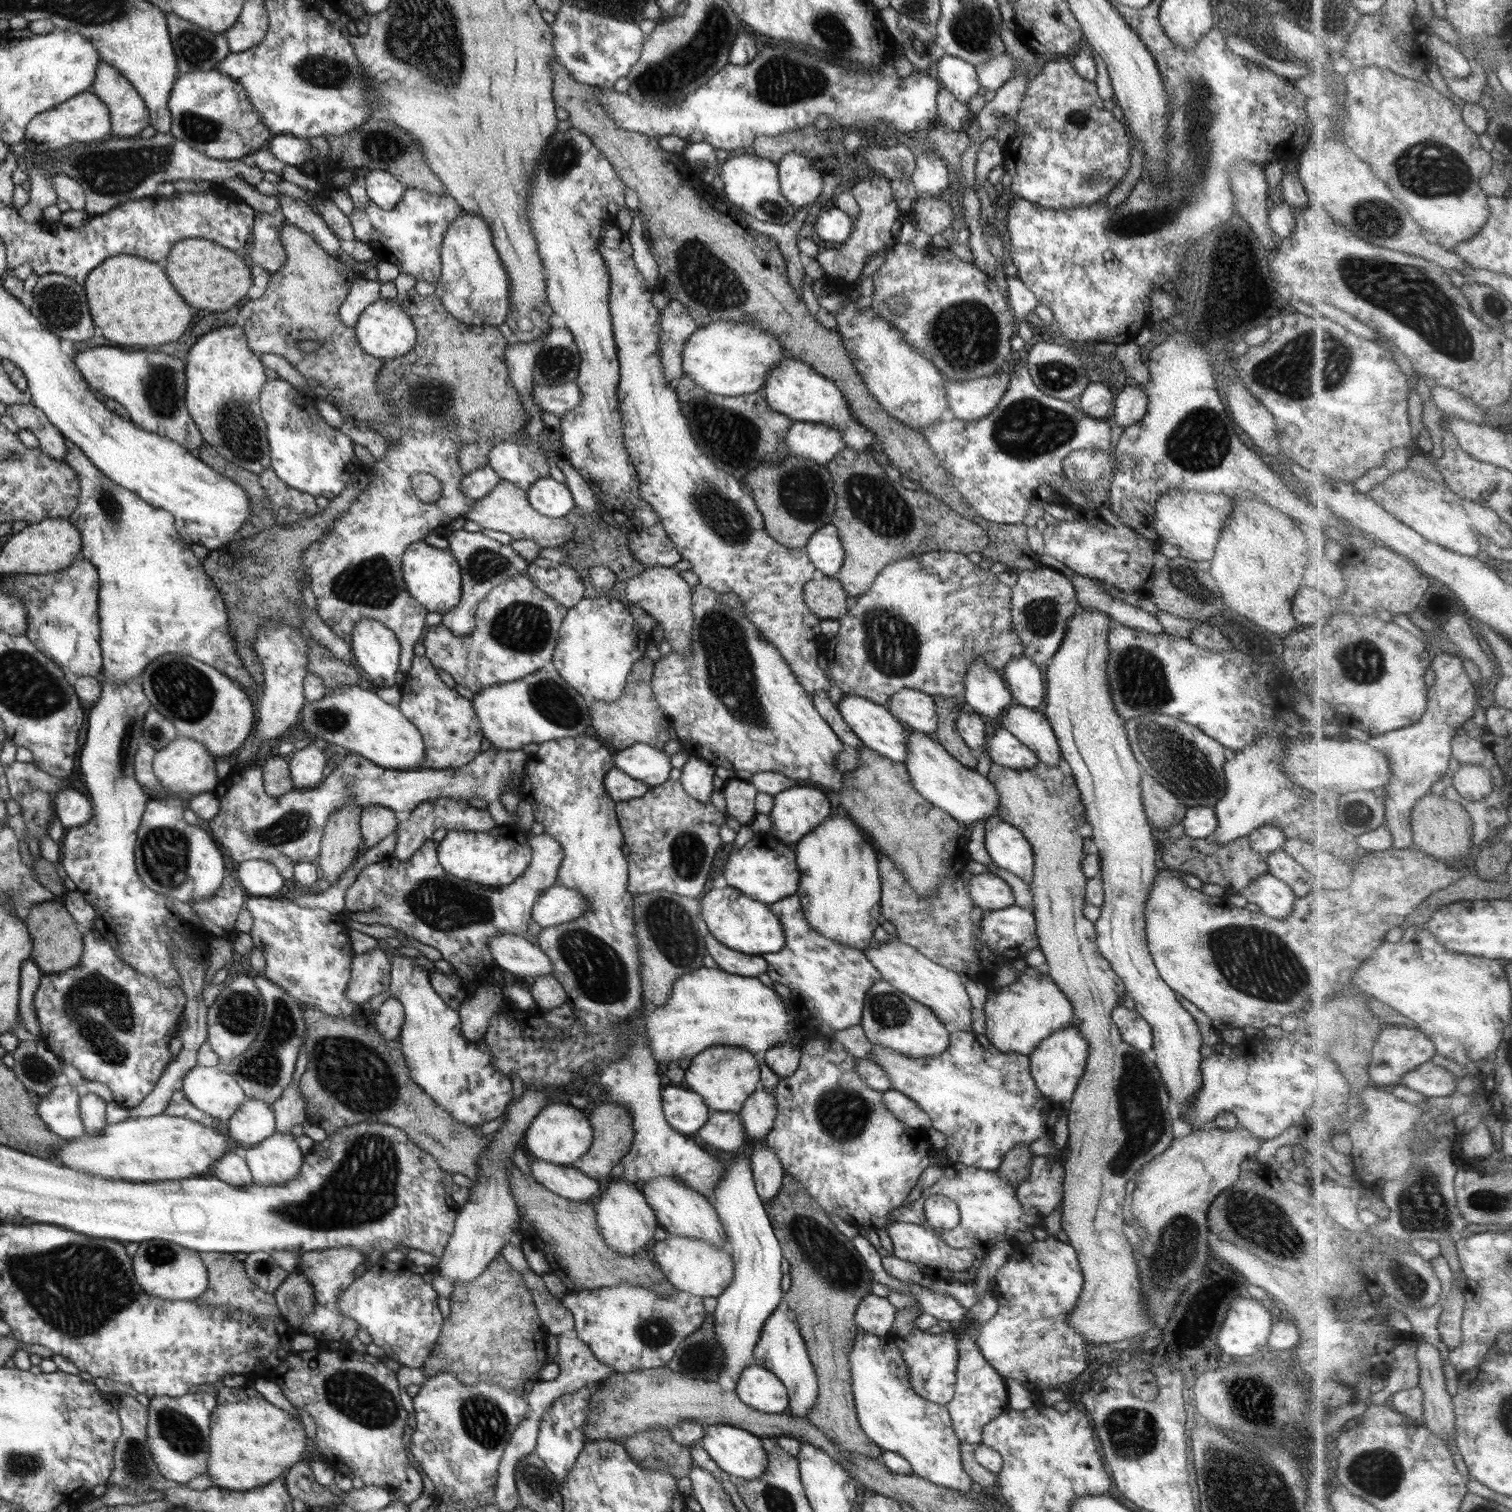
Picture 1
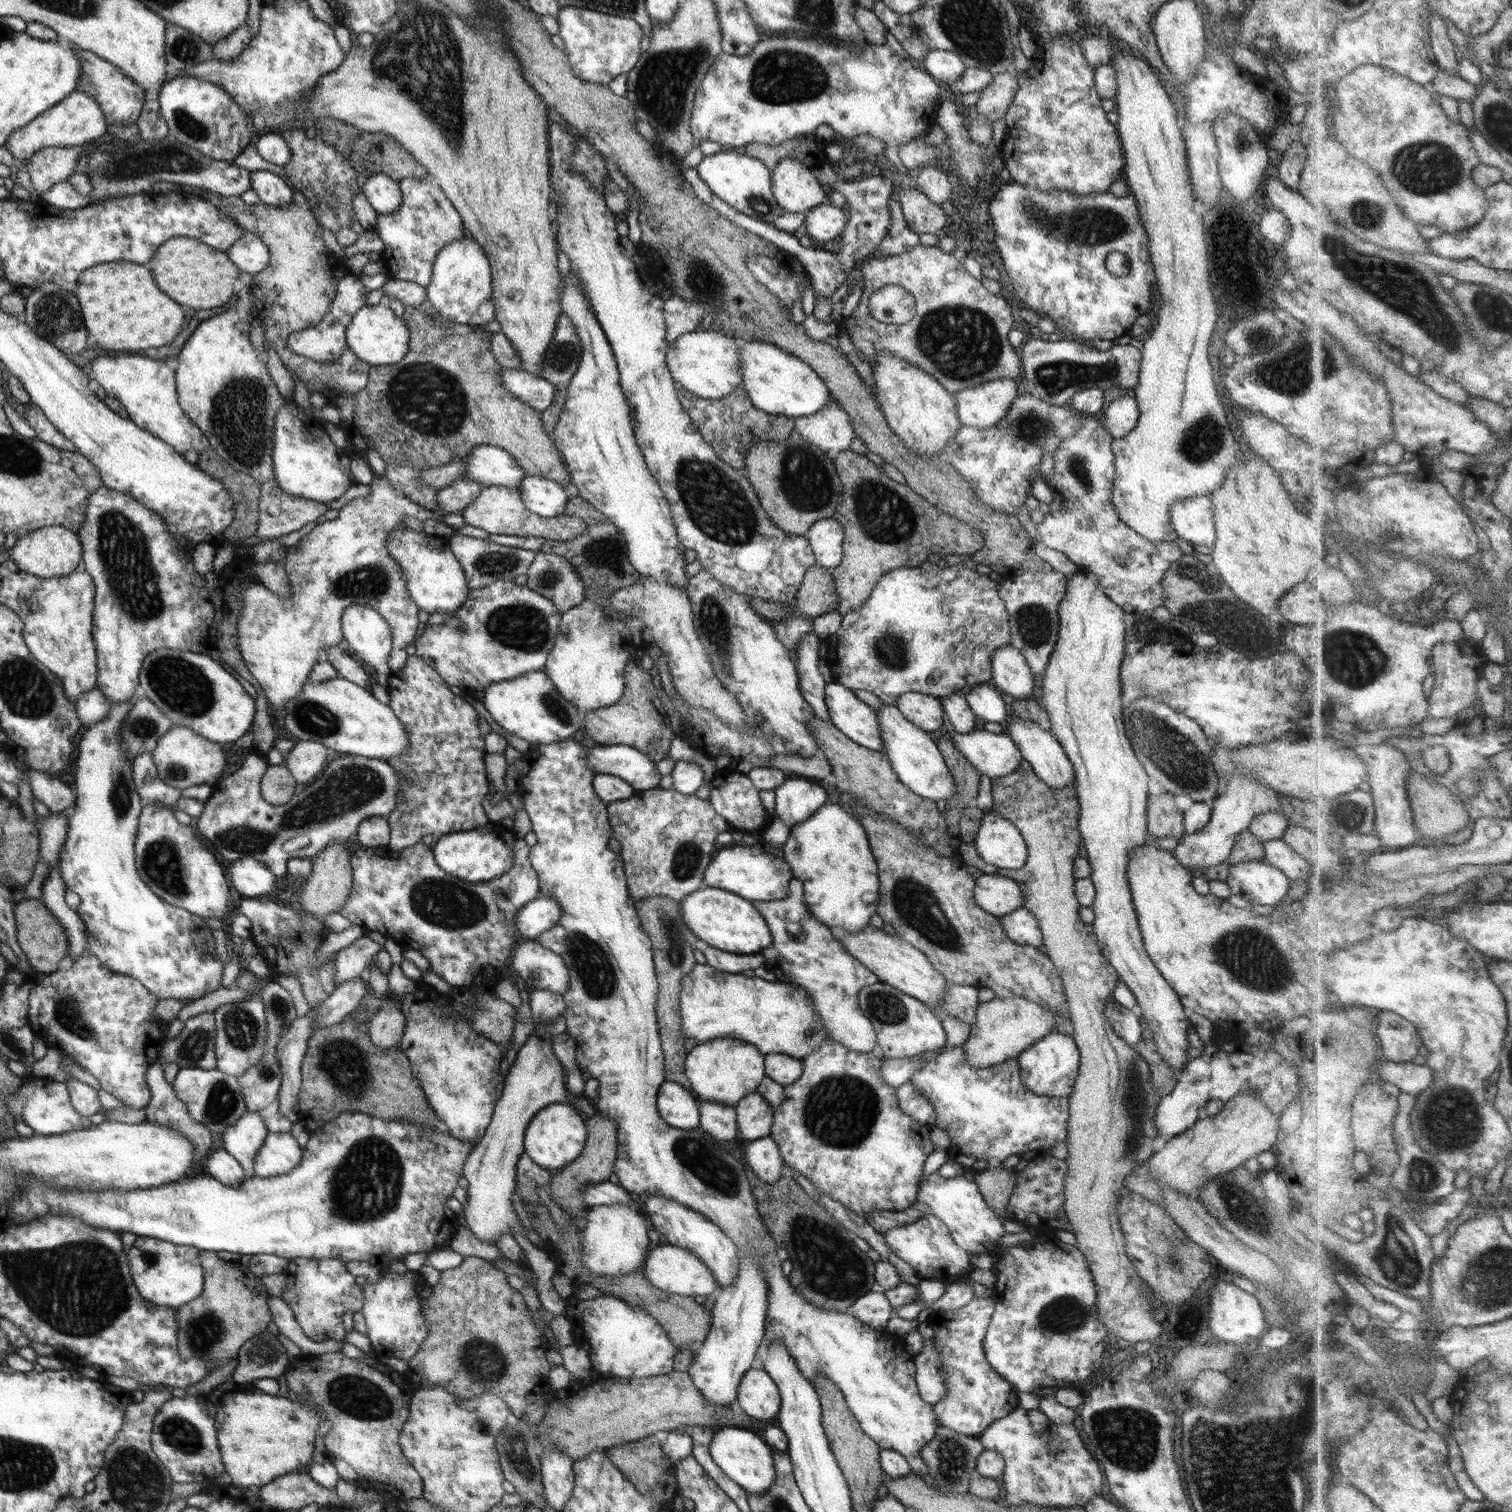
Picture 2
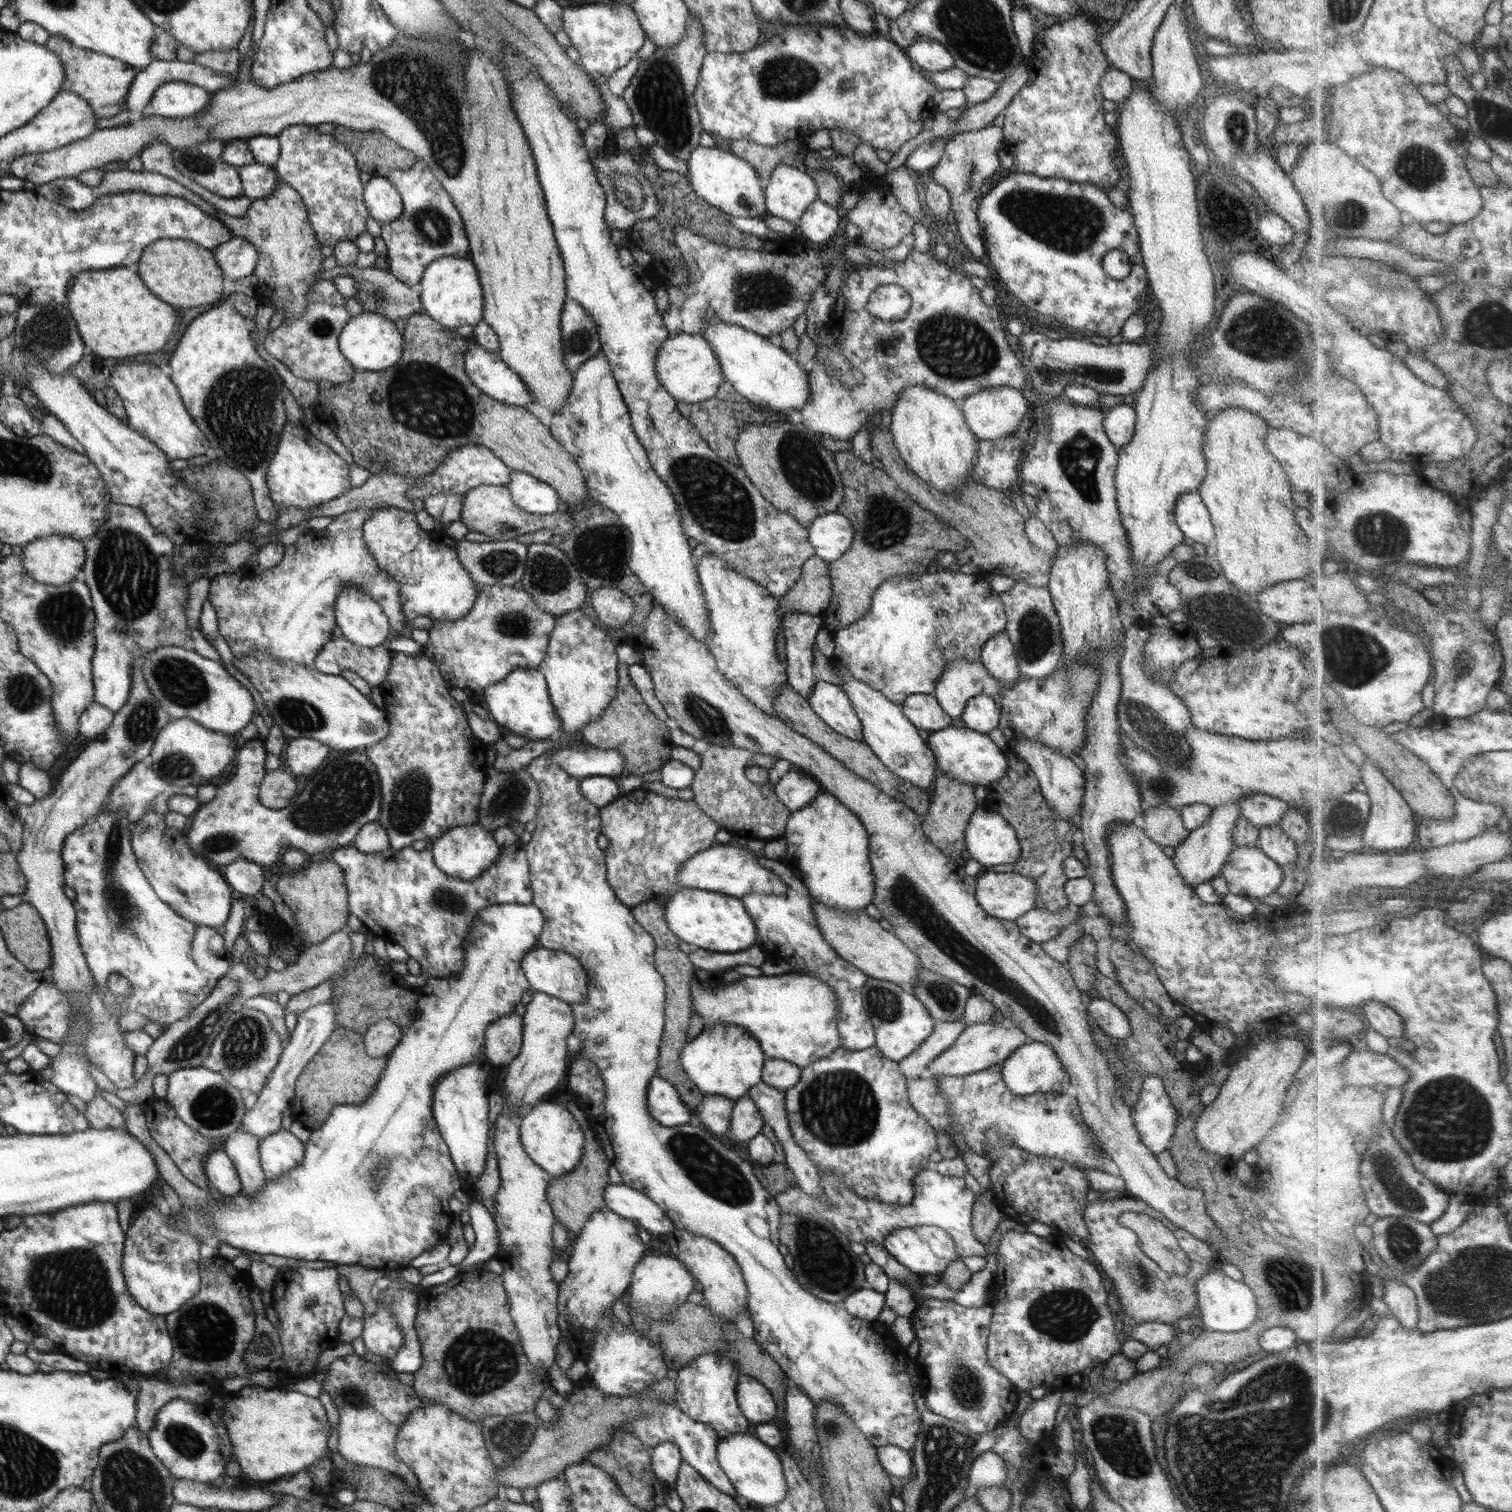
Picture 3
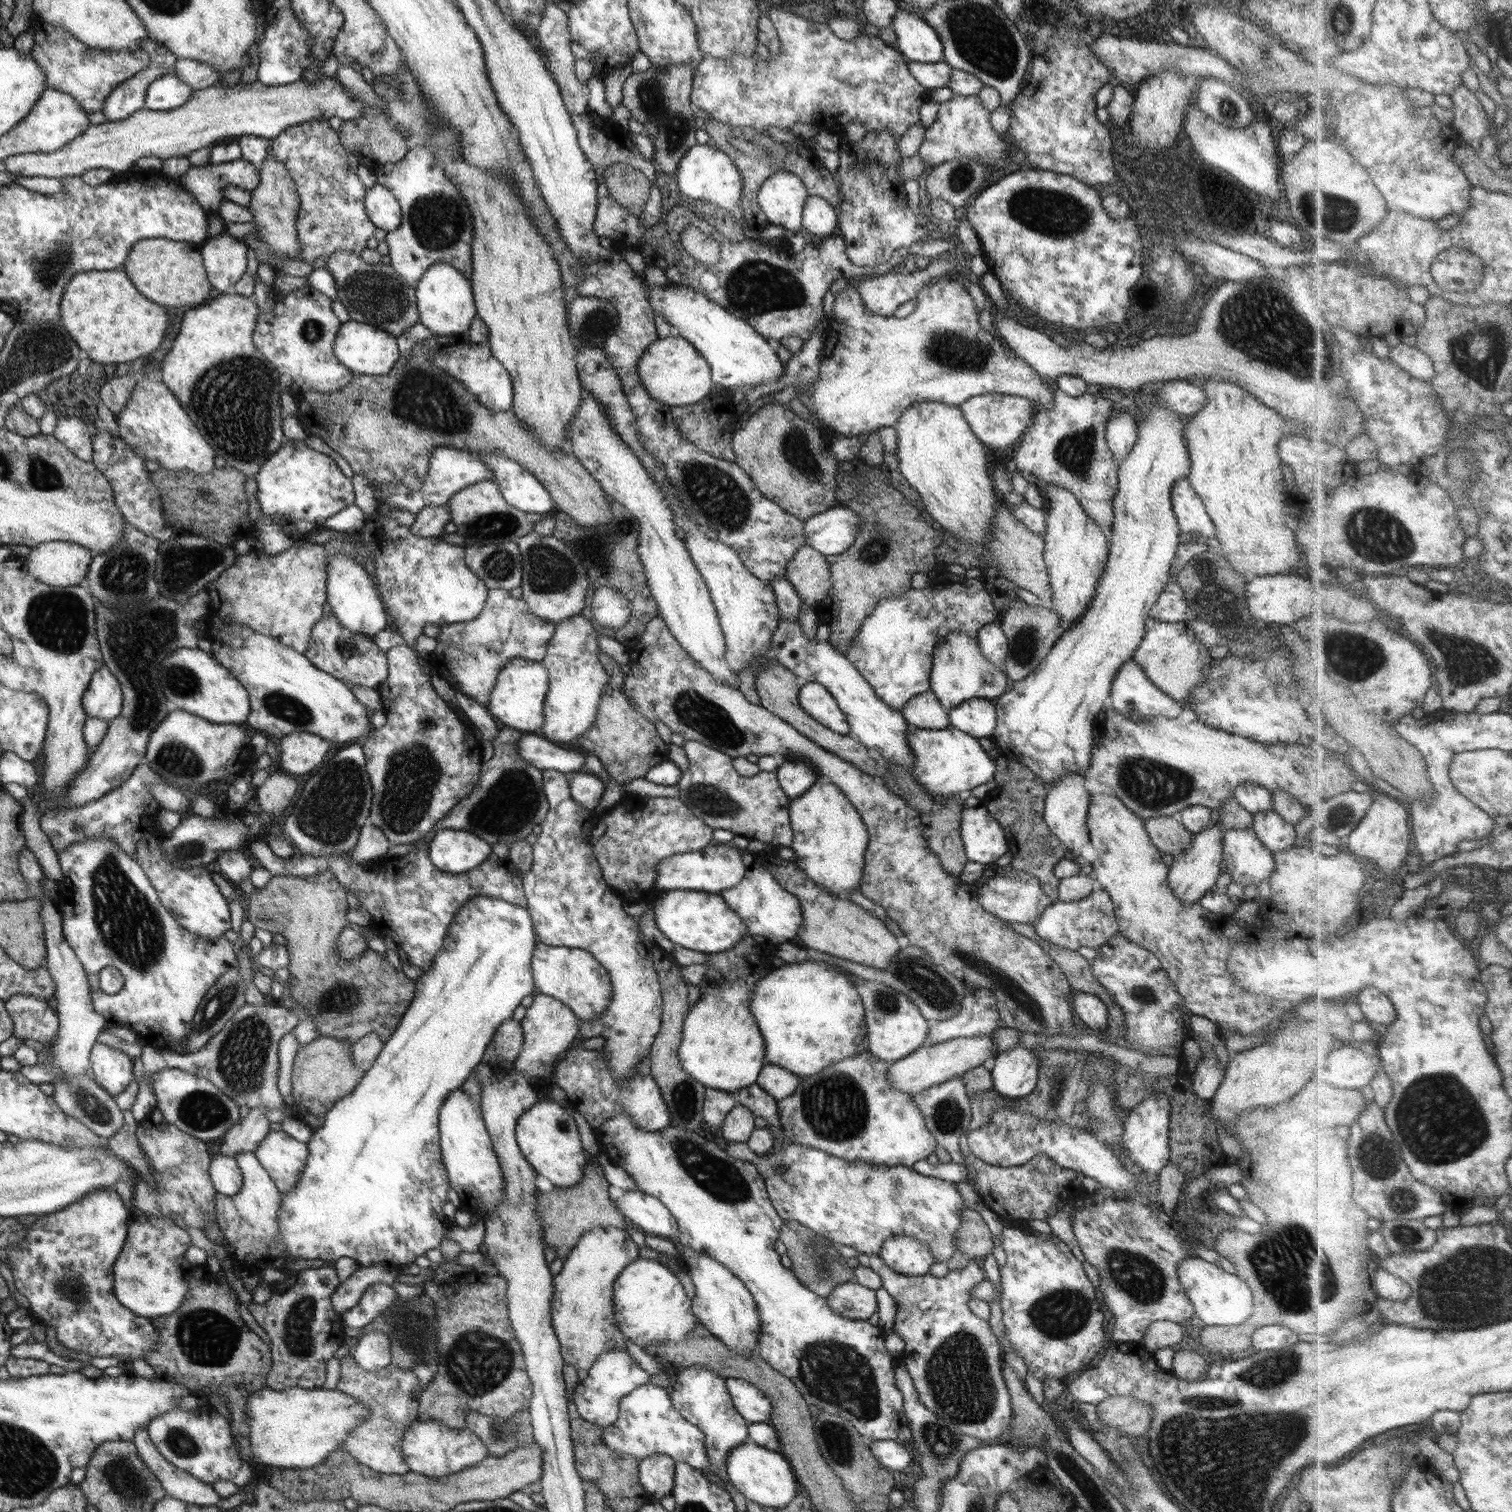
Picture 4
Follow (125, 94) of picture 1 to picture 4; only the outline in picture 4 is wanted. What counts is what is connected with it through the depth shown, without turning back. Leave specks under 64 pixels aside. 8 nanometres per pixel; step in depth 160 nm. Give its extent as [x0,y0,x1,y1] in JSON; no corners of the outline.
[29,14,152,113]

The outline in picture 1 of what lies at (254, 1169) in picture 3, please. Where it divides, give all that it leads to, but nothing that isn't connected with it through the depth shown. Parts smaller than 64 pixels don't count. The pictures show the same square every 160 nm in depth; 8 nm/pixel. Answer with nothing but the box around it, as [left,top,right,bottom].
[226,1099,276,1152]

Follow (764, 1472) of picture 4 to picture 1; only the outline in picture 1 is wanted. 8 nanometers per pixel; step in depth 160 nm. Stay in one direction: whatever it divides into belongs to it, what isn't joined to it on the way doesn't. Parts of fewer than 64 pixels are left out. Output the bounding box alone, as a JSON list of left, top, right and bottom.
[701,1425,768,1480]

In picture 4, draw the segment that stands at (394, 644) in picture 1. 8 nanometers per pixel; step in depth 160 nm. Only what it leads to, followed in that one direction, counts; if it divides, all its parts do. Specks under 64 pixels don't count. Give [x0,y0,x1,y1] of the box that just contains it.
[326,552,388,637]

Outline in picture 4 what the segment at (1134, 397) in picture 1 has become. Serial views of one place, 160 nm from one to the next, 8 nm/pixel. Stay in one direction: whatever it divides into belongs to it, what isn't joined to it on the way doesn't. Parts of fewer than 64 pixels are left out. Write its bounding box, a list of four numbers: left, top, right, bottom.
[1107,413,1137,461]

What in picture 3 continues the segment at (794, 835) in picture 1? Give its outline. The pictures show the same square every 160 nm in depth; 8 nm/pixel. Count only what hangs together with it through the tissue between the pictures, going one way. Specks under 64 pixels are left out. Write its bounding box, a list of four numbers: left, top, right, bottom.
[774,767,821,812]

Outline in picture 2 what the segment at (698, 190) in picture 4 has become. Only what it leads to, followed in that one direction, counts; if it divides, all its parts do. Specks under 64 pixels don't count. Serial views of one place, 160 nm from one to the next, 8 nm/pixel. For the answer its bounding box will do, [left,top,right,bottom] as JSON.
[695,151,786,222]

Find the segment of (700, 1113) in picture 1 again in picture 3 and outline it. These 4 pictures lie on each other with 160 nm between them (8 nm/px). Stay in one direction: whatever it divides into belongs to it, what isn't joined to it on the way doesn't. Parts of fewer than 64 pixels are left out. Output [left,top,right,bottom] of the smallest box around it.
[648,1074,691,1127]

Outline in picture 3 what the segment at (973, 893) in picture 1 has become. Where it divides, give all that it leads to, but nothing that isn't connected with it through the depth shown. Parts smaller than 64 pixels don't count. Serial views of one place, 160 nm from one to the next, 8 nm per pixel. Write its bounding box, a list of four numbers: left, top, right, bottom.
[975,871,1036,921]

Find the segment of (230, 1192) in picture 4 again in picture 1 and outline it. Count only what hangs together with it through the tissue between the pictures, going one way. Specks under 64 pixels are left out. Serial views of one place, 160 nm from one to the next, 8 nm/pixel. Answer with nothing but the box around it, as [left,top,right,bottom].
[212,1151,253,1187]

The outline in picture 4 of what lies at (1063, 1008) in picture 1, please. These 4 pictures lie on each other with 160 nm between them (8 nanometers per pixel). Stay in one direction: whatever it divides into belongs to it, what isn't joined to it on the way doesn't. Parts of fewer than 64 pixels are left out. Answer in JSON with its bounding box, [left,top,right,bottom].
[887,1035,999,1096]

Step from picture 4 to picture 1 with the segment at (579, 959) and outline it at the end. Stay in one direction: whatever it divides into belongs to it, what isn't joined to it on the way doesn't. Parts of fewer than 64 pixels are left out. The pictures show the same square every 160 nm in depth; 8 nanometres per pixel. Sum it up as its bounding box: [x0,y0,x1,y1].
[490,934,554,978]

